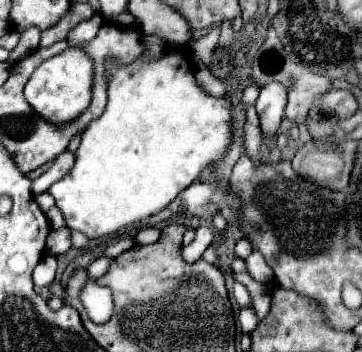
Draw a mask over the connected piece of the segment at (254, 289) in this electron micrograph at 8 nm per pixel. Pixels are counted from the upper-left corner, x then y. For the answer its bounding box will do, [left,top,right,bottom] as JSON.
[235,274,271,320]

